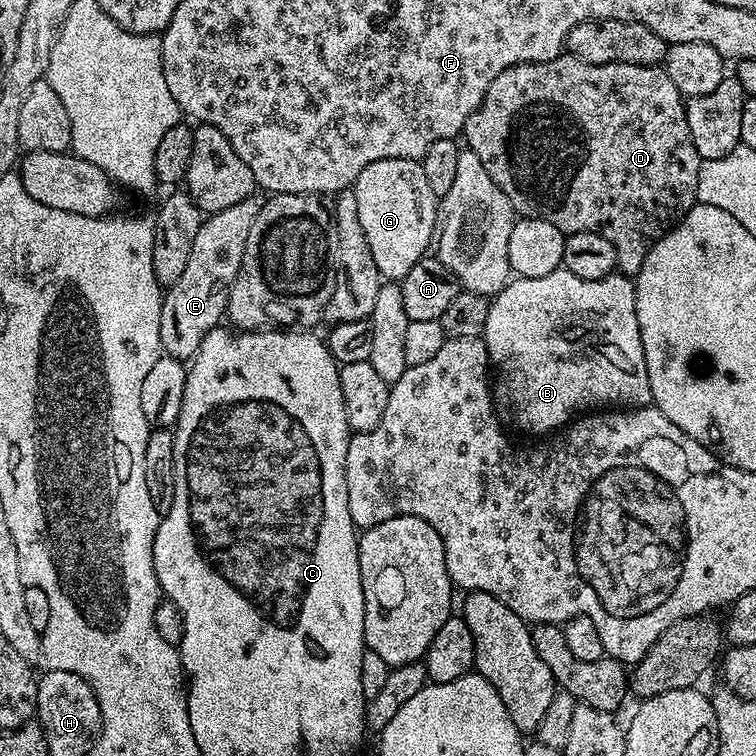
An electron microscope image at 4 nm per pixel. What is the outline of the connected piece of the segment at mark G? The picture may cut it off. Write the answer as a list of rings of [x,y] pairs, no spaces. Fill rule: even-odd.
[[[388,158],[372,162],[355,180],[352,191],[358,203],[358,219],[381,277],[398,282],[431,247],[435,237],[438,197],[427,181],[423,163]]]

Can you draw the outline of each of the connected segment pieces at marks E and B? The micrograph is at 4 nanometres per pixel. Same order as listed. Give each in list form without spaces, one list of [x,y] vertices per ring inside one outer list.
[[[253,194],[235,206],[201,219],[194,246],[190,246],[186,271],[178,282],[167,285],[164,292],[160,319],[163,355],[173,356],[175,360],[191,361],[202,346],[202,338],[206,338],[206,334],[210,334],[210,330],[214,330],[225,319],[230,286],[234,286],[234,278],[242,262],[242,250],[246,250],[246,238],[250,238],[250,226],[254,226],[254,218],[258,218],[258,210],[262,210],[264,201],[263,195]]]
[[[561,266],[542,278],[509,279],[504,289],[491,297],[482,339],[491,367],[495,375],[500,375],[494,380],[497,409],[509,425],[512,423],[520,432],[533,432],[533,437],[551,434],[589,410],[609,406],[631,410],[652,404],[646,354],[638,330],[636,286],[623,274],[587,280]]]

